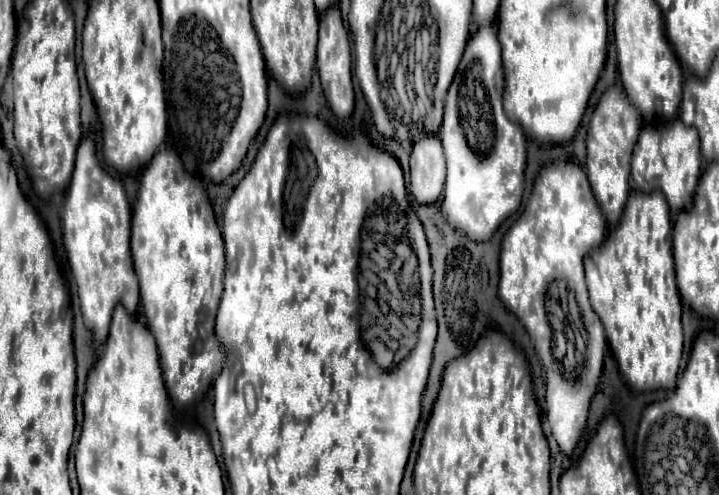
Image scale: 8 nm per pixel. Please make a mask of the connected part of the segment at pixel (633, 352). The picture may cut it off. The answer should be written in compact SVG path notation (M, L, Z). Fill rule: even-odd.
M631 192L625 212L617 228L607 236L601 248L593 250L585 258L587 290L593 310L599 314L611 352L617 360L619 372L627 384L637 392L651 390L673 390L679 372L679 360L683 354L683 332L681 332L681 298L675 284L673 252L671 252L671 216L667 202L659 192Z

